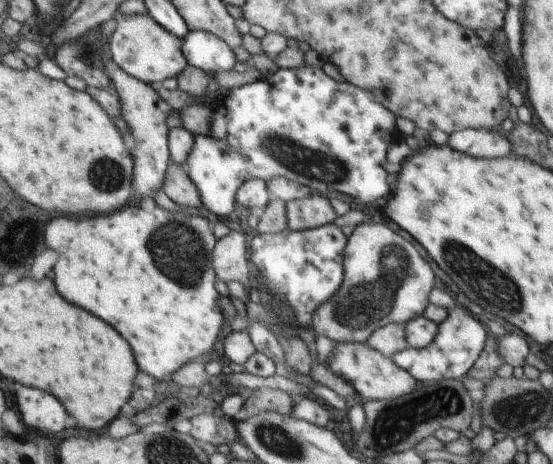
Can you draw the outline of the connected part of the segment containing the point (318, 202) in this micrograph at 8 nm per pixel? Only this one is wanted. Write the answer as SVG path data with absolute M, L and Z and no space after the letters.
M311 193L307 197L286 202L286 216L288 227L299 231L333 224L338 213L331 205L330 196Z

